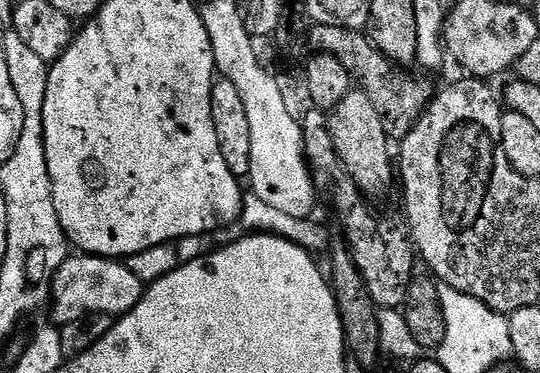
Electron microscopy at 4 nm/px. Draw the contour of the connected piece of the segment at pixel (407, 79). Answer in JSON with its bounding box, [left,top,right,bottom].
[308,24,436,139]

